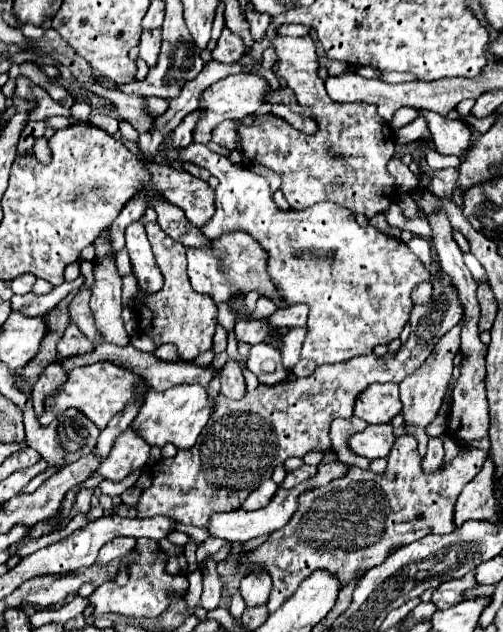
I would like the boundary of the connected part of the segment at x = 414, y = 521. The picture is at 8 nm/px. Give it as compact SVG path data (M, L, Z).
M396 436L386 474L376 476L370 470L350 466L344 478L304 492L292 520L276 530L260 548L250 552L242 568L246 568L246 564L258 564L272 576L272 591L267 602L270 613L278 610L314 570L328 570L346 586L352 578L384 562L394 544L406 546L428 534L448 534L454 528L456 498L480 472L486 456L482 450L466 452L436 474L424 474L416 438Z

